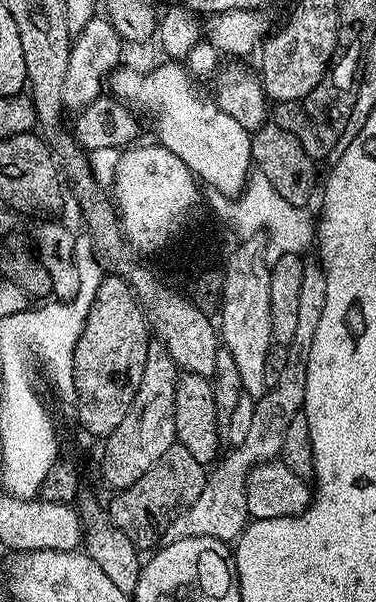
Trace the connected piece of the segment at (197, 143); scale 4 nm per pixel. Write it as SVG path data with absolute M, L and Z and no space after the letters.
M170 60L163 63L147 74L115 69L108 79L109 93L143 119L154 118L157 145L168 148L168 152L174 152L184 160L203 187L210 186L211 191L222 193L226 199L236 199L252 170L252 134L222 112L214 100L206 99L198 91L199 83L191 77L185 65Z

